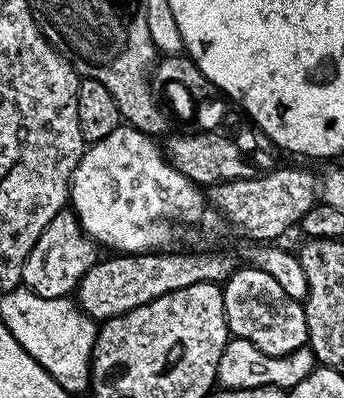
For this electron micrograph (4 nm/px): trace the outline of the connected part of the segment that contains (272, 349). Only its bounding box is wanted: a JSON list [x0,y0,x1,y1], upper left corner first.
[223,266,308,359]

